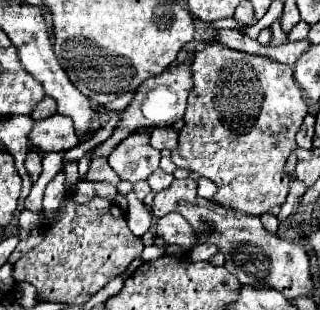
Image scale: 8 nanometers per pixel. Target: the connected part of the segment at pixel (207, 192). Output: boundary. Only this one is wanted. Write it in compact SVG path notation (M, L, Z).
M203 177L197 181L197 195L199 195L199 197L213 199L215 191L217 191L217 185L215 185L213 181L209 181L209 179L203 179Z

